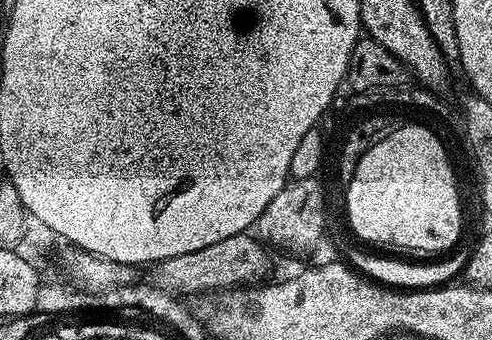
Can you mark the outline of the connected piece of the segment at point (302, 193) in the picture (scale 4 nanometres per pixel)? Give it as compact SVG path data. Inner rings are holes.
M316 177L290 179L257 220L258 237L268 246L279 248L295 256L310 257L318 237L326 234L325 194ZM271 245L271 246L270 246Z

